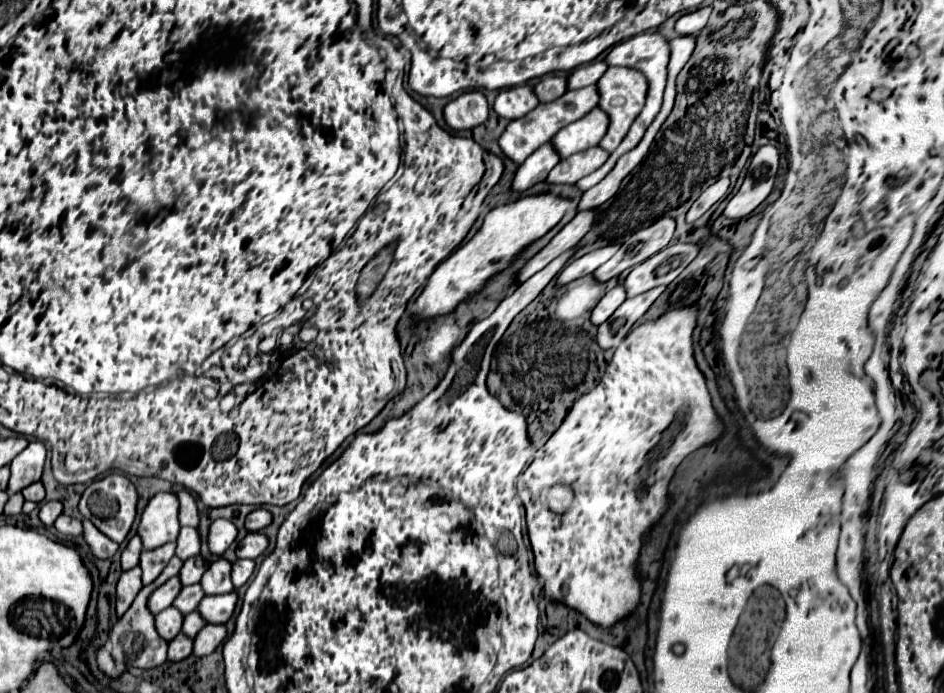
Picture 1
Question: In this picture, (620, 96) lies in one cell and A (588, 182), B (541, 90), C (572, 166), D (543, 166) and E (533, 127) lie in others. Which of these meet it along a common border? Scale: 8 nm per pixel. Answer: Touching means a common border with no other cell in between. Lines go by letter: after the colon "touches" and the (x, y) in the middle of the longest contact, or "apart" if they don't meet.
A: touches (644, 104)
B: apart
C: touches (604, 149)
D: apart
E: touches (598, 95)

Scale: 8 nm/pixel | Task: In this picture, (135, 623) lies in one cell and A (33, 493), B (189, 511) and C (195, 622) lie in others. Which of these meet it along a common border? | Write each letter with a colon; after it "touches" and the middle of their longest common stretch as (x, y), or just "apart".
A: apart
B: apart
C: apart

